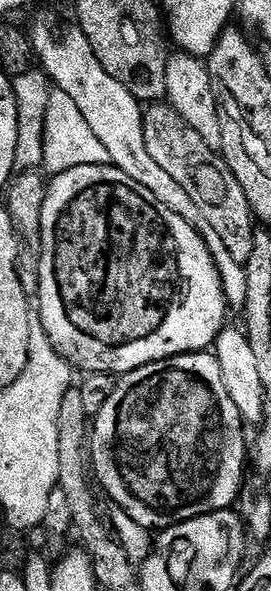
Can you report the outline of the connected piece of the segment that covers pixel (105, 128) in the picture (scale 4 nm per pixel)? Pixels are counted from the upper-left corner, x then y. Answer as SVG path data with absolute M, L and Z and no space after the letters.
M38 21L34 29L29 30L29 34L30 41L34 44L37 64L57 89L64 91L64 95L70 96L71 99L76 99L80 115L84 115L84 120L87 121L88 127L92 127L96 139L100 139L100 143L104 143L108 150L110 164L124 171L128 179L136 179L136 183L148 187L148 191L152 191L152 195L156 195L156 199L160 199L164 207L176 211L176 215L180 215L202 236L220 271L227 306L231 310L245 310L248 299L248 275L245 264L232 259L228 247L224 247L224 239L220 239L220 235L216 235L216 230L208 224L208 219L200 215L200 207L192 203L188 191L184 191L184 187L180 187L180 183L176 183L176 179L172 179L172 175L168 175L168 171L164 171L164 167L160 167L160 163L156 163L156 159L148 155L148 143L144 137L144 109L134 98L132 91L128 91L128 87L123 87L121 83L116 83L116 79L112 79L112 75L108 75L108 71L100 67L100 59L96 59L92 43L88 43L82 29L71 27L61 33L60 30L53 29L48 22Z

